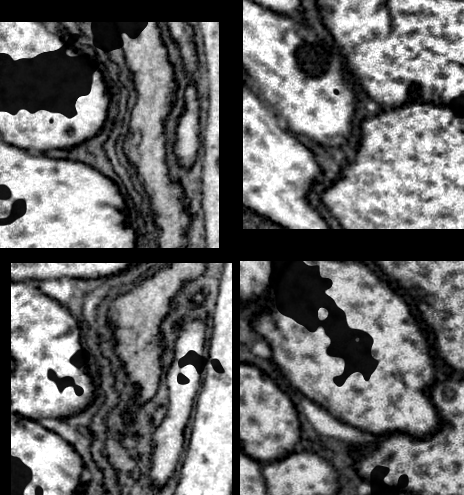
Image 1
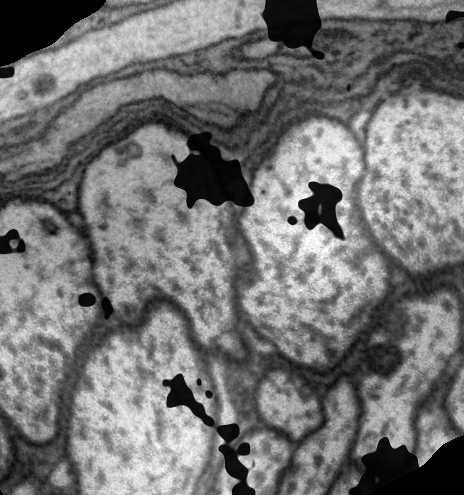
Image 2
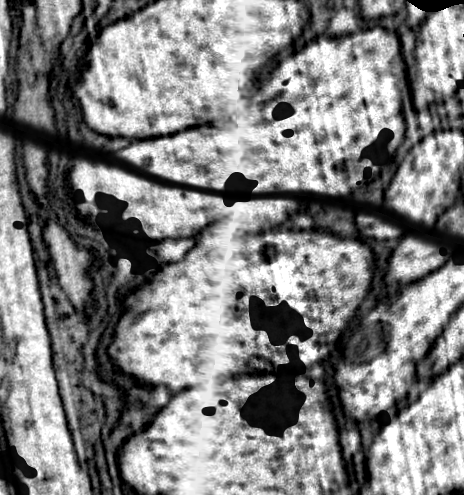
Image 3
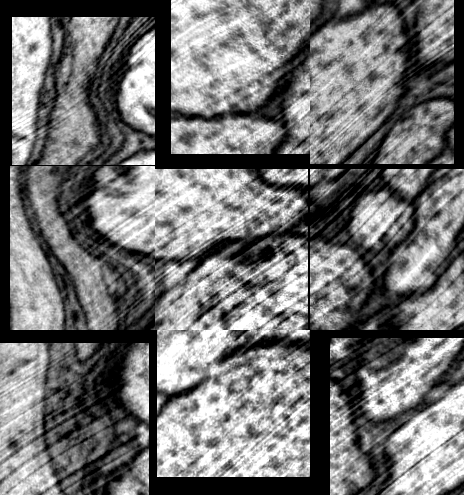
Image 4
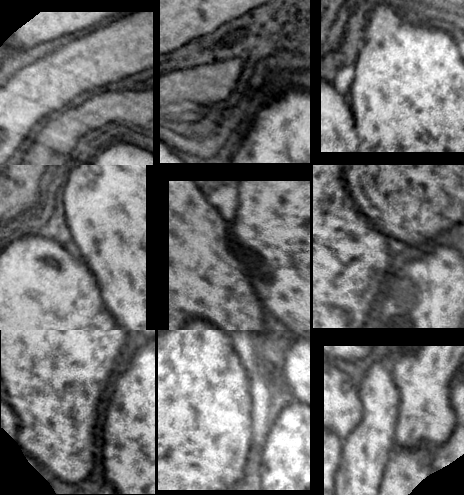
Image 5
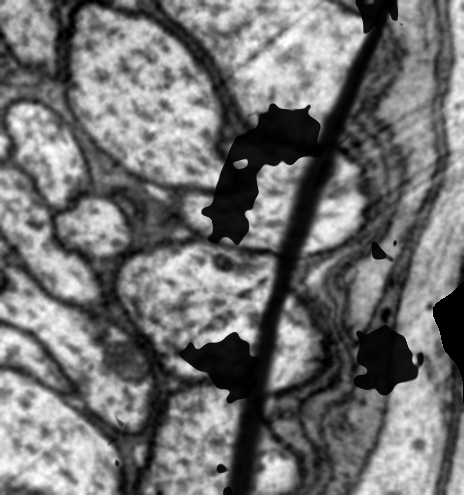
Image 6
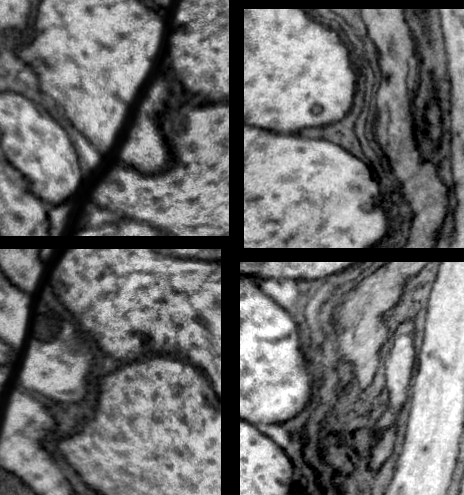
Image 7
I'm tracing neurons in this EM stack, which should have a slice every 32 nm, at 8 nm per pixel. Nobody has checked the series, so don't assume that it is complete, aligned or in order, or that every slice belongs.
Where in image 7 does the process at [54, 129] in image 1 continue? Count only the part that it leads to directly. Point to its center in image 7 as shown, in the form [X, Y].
[256, 57]

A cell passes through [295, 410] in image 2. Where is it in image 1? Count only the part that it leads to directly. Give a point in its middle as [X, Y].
[298, 484]

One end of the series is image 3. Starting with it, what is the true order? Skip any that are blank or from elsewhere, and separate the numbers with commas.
3, 6, 4, 5, 2, 7, 1

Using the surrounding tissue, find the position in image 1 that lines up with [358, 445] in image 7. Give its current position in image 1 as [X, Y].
[146, 450]

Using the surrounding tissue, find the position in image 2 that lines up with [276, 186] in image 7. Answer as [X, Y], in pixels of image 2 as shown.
[148, 232]

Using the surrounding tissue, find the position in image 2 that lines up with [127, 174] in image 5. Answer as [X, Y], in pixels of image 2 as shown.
[167, 162]

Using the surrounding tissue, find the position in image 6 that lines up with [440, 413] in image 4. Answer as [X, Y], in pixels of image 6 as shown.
[68, 419]

